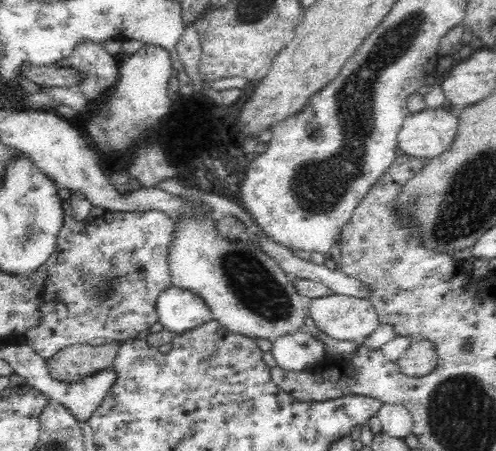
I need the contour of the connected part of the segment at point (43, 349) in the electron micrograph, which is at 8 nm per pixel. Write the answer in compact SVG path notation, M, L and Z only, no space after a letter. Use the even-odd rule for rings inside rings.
M99 210L80 222L69 214L66 214L64 224L57 238L56 248L54 248L54 252L52 252L48 261L43 265L48 269L48 278L44 281L45 291L43 294L43 303L39 306L41 319L35 327L32 327L32 330L26 330L26 334L24 334L21 339L45 361L51 356L54 356L56 352L68 346L80 344L101 346L111 343L120 343L120 345L122 345L124 342L137 339L138 334L158 322L158 313L156 313L155 309L158 296L160 292L173 285L168 249L173 242L173 233L176 230L176 222L174 219L170 219L164 212L154 210L150 212L108 212L107 210Z

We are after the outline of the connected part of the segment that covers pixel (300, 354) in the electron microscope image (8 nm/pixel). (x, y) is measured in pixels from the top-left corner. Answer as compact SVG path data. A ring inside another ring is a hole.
M308 332L291 333L280 336L272 343L272 354L276 364L284 370L300 372L322 362L326 350L324 344Z

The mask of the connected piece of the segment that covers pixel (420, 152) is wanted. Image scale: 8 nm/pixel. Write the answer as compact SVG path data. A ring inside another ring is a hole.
M444 108L424 109L406 117L398 132L398 152L423 160L444 154L458 134L458 116Z

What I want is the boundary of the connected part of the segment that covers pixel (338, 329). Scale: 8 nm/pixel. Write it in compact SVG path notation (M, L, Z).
M330 295L307 300L308 315L322 333L362 344L380 324L369 299Z

